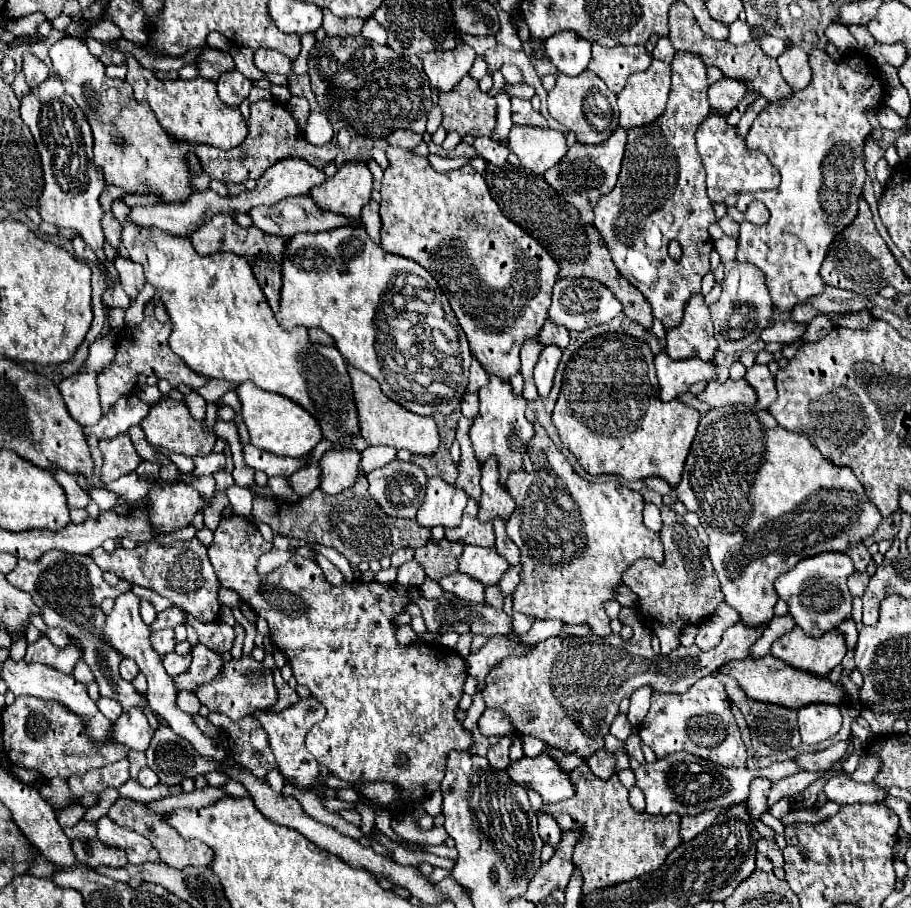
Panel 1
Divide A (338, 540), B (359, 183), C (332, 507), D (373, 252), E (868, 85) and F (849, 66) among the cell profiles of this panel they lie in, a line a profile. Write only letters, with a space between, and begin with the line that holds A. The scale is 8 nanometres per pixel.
A C
B
D
E F

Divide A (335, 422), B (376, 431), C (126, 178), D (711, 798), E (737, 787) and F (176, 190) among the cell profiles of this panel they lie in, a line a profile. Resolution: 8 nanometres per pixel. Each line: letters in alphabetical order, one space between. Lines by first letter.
A
B
C F
D E

